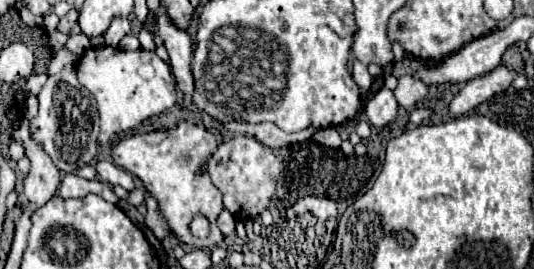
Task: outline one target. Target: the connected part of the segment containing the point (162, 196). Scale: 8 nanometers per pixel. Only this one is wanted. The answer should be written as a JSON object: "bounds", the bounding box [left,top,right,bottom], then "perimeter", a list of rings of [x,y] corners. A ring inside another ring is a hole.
{"bounds":[111,120,223,250],"perimeter":[[[181,120],[171,130],[135,134],[135,136],[121,140],[113,148],[111,156],[117,166],[137,176],[143,182],[145,190],[157,198],[159,214],[169,224],[173,238],[193,248],[205,250],[205,248],[223,244],[223,236],[217,228],[217,216],[223,210],[221,192],[213,186],[209,174],[201,174],[203,162],[215,152],[215,148],[217,148],[217,136],[213,132],[209,132],[207,128],[191,120]],[[195,214],[203,214],[211,222],[211,234],[203,240],[195,238],[189,232],[189,222]]]}

